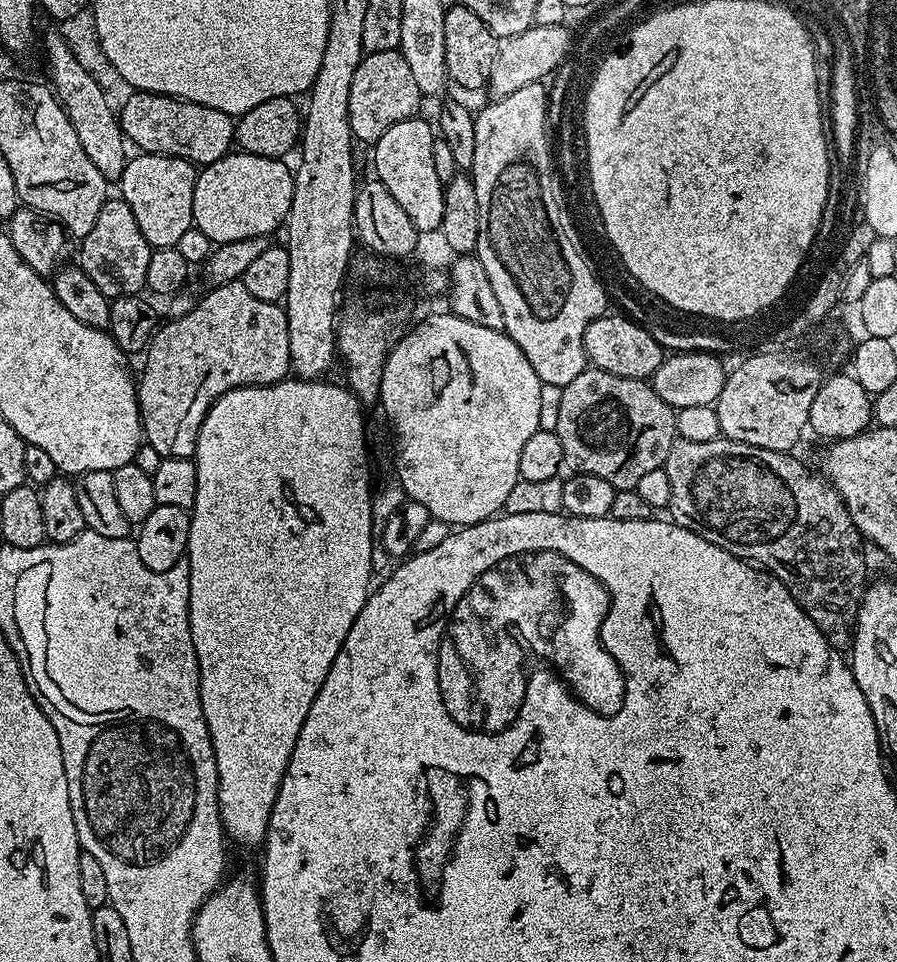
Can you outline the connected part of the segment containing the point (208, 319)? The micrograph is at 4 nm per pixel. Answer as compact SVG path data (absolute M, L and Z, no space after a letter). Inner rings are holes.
M242 282L223 284L205 293L186 314L157 327L156 335L152 337L143 357L144 373L138 376L136 401L140 403L142 436L162 458L195 457L200 427L210 406L219 396L235 388L277 384L289 375L292 366L288 313L279 303L254 298Z

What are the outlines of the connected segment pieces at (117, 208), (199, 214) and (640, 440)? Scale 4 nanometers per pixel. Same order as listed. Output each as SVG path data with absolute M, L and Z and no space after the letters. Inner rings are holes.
M109 198L105 202L98 222L94 222L90 234L83 236L79 244L78 267L104 296L134 296L145 287L146 266L150 266L154 249L142 238L142 230L138 230L138 222L134 222L134 214L130 214L130 206L122 198Z
M236 150L218 162L203 165L194 186L194 227L202 230L202 234L206 234L206 238L210 238L216 246L238 238L272 234L279 224L281 227L287 221L294 194L294 172L284 164L283 159L258 157Z
M587 367L574 382L561 388L562 402L558 405L558 426L555 433L558 442L562 442L562 454L565 465L573 473L598 475L610 482L613 488L630 488L635 490L638 481L649 470L664 467L670 454L670 446L677 440L677 409L667 405L655 393L651 383L634 378L622 378L600 368Z

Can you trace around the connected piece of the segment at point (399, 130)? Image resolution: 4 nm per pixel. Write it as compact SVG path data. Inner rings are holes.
M421 118L394 122L382 138L378 138L372 152L372 164L376 167L375 179L390 190L390 194L406 210L417 233L435 233L442 222L445 184L434 170L434 128Z

